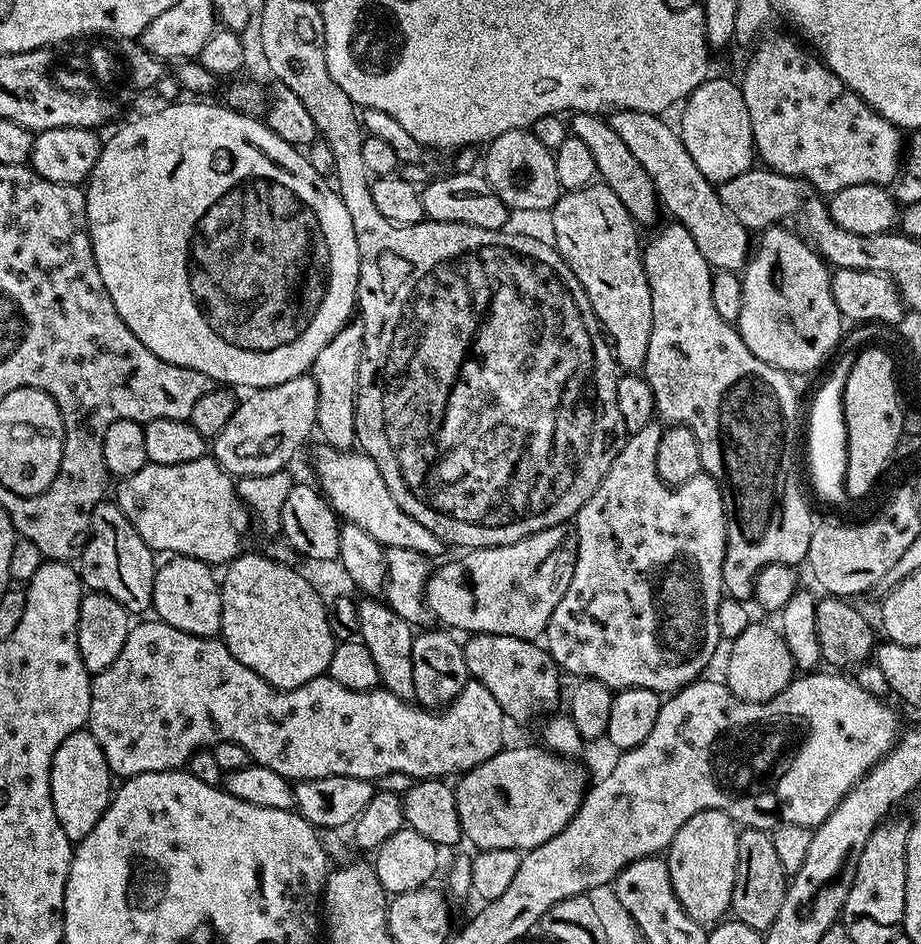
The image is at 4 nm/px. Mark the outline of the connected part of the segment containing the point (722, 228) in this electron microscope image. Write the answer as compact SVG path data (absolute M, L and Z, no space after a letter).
M629 108L615 109L607 117L607 122L614 130L614 134L618 134L618 138L622 138L622 142L626 142L626 146L630 146L630 154L634 154L634 158L638 158L638 162L642 162L642 170L646 170L646 174L650 174L656 187L656 199L660 201L663 211L669 212L672 215L669 217L675 223L683 226L690 234L690 238L694 238L694 246L698 246L698 250L702 250L702 258L706 258L708 267L722 272L739 273L748 263L750 255L749 229L742 227L726 210L726 206L722 206L717 185L704 177L702 170L698 170L698 165L694 163L694 158L690 158L690 150L686 150L679 131L673 125L671 128L664 118L655 112L643 112Z

